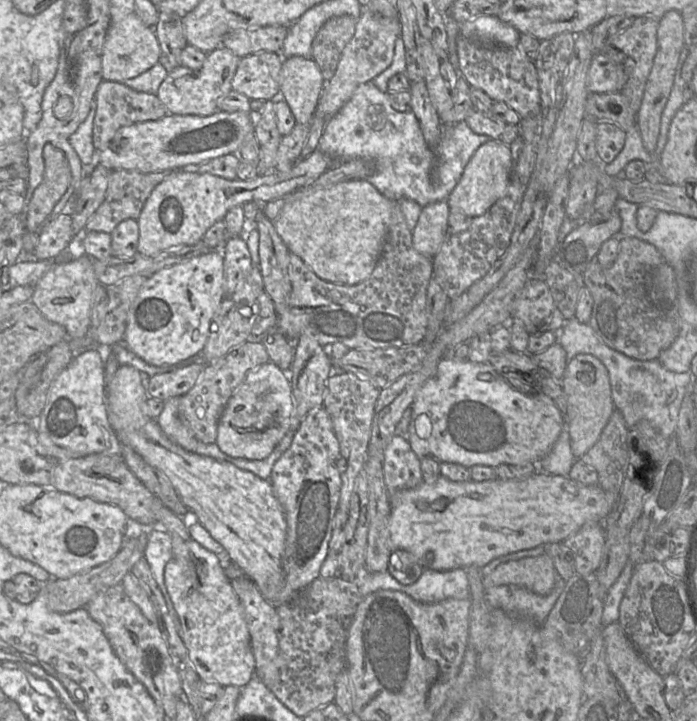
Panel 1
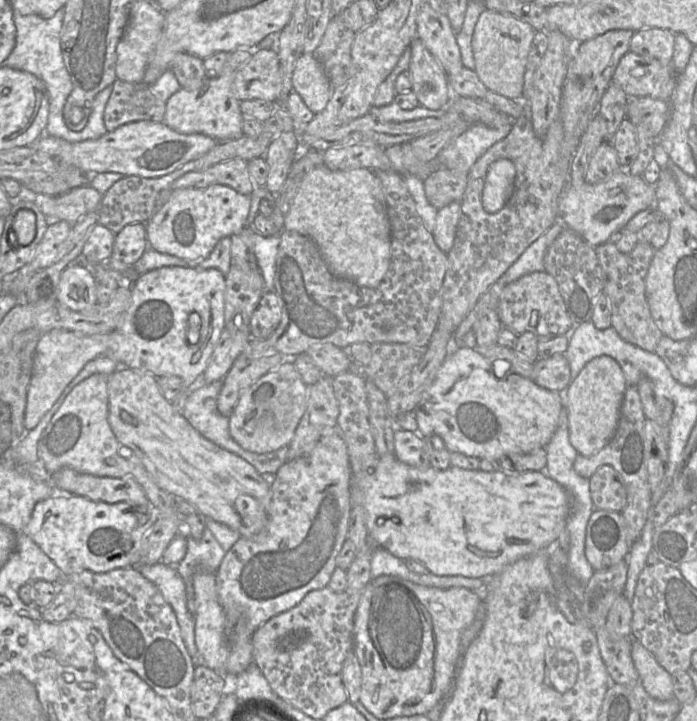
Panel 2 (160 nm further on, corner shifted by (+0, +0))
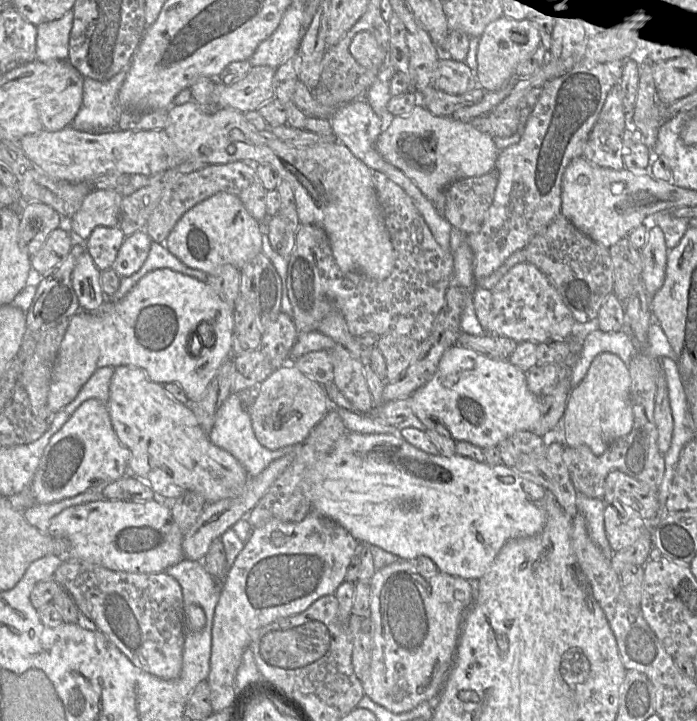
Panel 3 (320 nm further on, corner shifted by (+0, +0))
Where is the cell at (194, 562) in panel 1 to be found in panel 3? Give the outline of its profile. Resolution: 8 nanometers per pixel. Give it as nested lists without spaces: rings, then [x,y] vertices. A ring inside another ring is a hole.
[[[88,399],[50,438],[31,485],[21,493],[7,498],[16,510],[23,512],[36,504],[53,503],[90,489],[102,489],[107,484],[127,476],[129,460],[130,452],[119,442],[114,432],[107,404],[97,399]]]

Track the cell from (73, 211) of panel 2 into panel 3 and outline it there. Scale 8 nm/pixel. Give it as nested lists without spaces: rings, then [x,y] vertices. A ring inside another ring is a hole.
[[[114,190],[90,192],[79,211],[71,217],[72,232],[88,240],[98,226],[119,227],[123,195]]]

